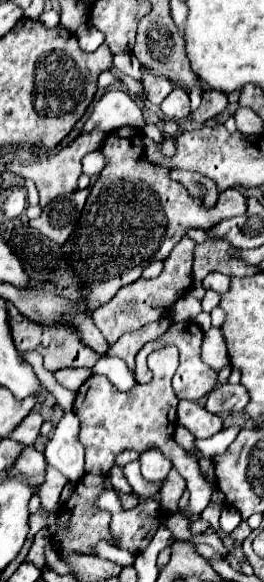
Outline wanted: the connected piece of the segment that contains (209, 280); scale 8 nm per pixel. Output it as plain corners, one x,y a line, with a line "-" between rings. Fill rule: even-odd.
211,273
211,275
207,275
203,279
203,287
205,289
213,289
219,295
223,295
223,293
229,291
229,283
231,283
231,279
227,275
221,275
221,273

